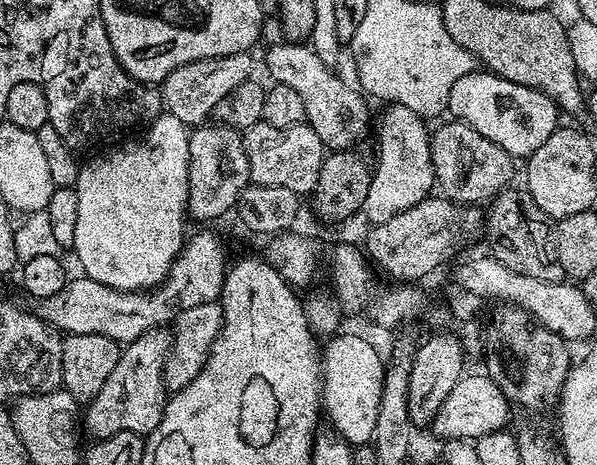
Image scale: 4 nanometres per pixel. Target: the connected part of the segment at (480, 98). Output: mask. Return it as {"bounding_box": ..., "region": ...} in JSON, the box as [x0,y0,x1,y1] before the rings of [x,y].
{"bounding_box":[448,70,560,158],"region":[[[475,70],[464,74],[464,78],[459,78],[456,86],[452,86],[448,112],[449,115],[454,115],[451,117],[457,118],[461,123],[472,126],[476,134],[484,134],[488,142],[496,142],[500,150],[504,150],[509,156],[515,158],[529,158],[536,150],[540,150],[540,146],[544,146],[544,142],[548,142],[550,135],[560,126],[560,120],[558,120],[560,109],[550,96],[545,96],[535,88],[505,80],[489,70]]]}

